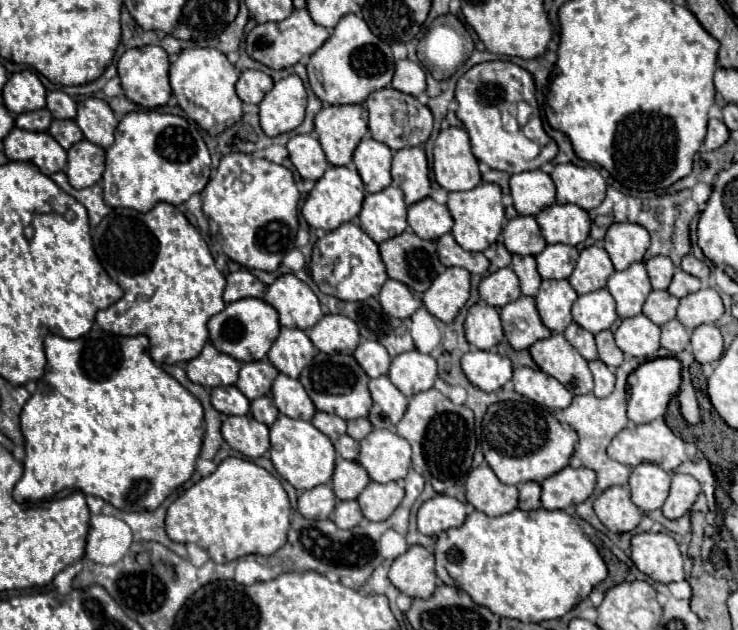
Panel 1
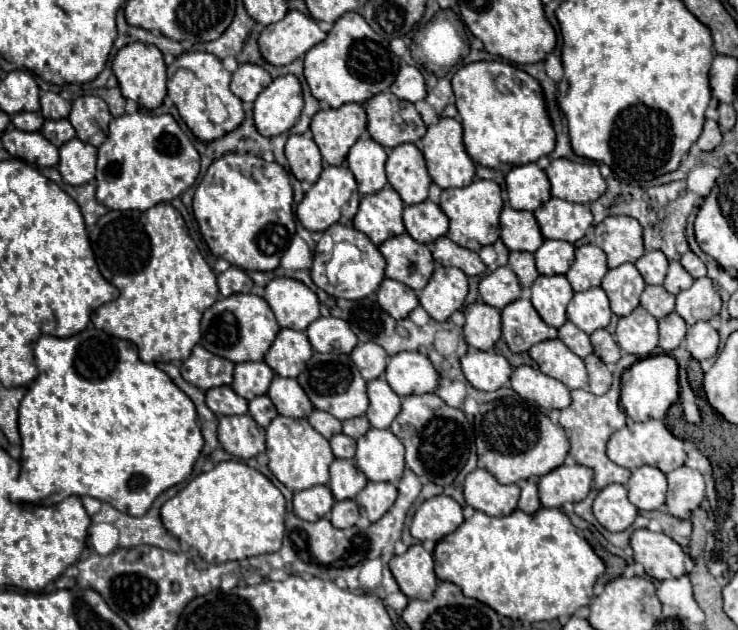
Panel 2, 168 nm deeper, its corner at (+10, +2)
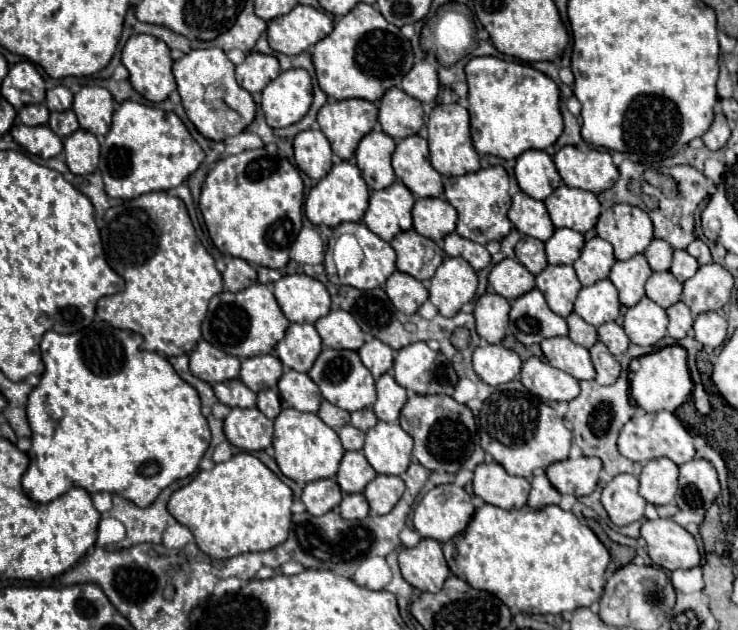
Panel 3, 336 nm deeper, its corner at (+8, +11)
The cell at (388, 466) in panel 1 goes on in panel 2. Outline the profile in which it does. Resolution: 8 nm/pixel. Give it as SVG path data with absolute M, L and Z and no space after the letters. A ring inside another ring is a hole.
M371 428L357 440L355 462L371 482L397 482L405 470L405 448L391 430Z

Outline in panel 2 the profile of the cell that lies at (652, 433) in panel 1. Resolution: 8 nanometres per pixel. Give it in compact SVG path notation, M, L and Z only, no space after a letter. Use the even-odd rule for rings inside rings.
M647 420L647 422L629 422L625 428L617 430L609 442L607 442L607 456L629 470L635 470L639 466L657 466L661 472L669 474L671 470L685 464L687 454L683 450L683 440L675 438L667 426L661 420Z

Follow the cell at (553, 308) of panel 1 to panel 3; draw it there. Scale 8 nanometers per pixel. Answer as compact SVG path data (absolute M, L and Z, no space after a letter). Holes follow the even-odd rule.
M547 265L539 275L535 275L535 287L543 293L553 313L567 317L573 311L573 301L581 283L571 265Z

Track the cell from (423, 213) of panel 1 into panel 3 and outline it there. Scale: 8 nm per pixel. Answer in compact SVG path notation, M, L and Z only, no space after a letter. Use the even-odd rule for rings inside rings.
M427 197L427 199L417 199L413 205L415 231L433 241L439 241L445 235L453 233L455 221L457 221L457 213L445 199Z

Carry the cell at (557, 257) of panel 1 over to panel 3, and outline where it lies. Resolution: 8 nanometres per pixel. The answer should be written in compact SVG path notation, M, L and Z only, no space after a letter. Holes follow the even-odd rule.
M555 229L553 237L545 243L547 261L551 265L571 265L583 247L583 235L573 229Z

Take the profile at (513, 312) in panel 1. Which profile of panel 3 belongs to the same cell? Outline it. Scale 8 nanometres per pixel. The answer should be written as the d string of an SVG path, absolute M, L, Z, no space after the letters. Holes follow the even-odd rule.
M531 289L511 303L509 331L523 345L533 345L549 337L567 335L567 323L547 307L537 289Z

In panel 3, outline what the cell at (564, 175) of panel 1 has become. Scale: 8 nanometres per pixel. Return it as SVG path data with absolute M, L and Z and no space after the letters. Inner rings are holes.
M561 147L555 157L555 167L567 187L601 193L617 181L617 167L607 151L579 151L577 147Z

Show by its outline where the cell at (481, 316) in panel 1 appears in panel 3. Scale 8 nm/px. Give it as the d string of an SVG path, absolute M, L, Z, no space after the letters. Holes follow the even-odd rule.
M485 293L475 301L477 333L487 343L501 343L509 321L509 301L497 293Z

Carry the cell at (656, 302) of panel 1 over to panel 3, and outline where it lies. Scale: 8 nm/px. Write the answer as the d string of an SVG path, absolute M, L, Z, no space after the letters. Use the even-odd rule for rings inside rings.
M663 271L663 273L653 273L649 277L645 291L647 291L647 297L651 301L655 301L663 309L667 309L681 299L683 285L669 271Z

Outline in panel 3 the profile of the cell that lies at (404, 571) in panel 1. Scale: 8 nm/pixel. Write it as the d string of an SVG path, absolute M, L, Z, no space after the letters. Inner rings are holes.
M421 539L419 545L399 553L403 579L419 591L437 593L449 575L441 545L435 539Z

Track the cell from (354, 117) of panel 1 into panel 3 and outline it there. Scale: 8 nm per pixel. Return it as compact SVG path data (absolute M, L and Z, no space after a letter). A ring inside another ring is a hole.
M365 99L329 101L319 109L317 123L341 159L351 159L357 143L377 123L377 105Z

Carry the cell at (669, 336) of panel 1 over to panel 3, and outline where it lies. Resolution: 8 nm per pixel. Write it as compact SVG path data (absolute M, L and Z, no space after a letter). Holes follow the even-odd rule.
M675 303L667 309L667 315L669 315L669 327L667 327L667 333L673 337L673 339L683 339L691 325L693 325L693 315L689 311L689 307L685 303Z

